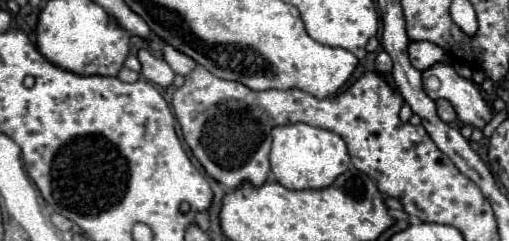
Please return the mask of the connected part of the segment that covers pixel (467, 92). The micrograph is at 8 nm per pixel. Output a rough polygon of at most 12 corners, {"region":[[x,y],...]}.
{"region":[[439,63],[423,71],[433,101],[451,101],[465,125],[483,129],[491,109],[473,81]]}

